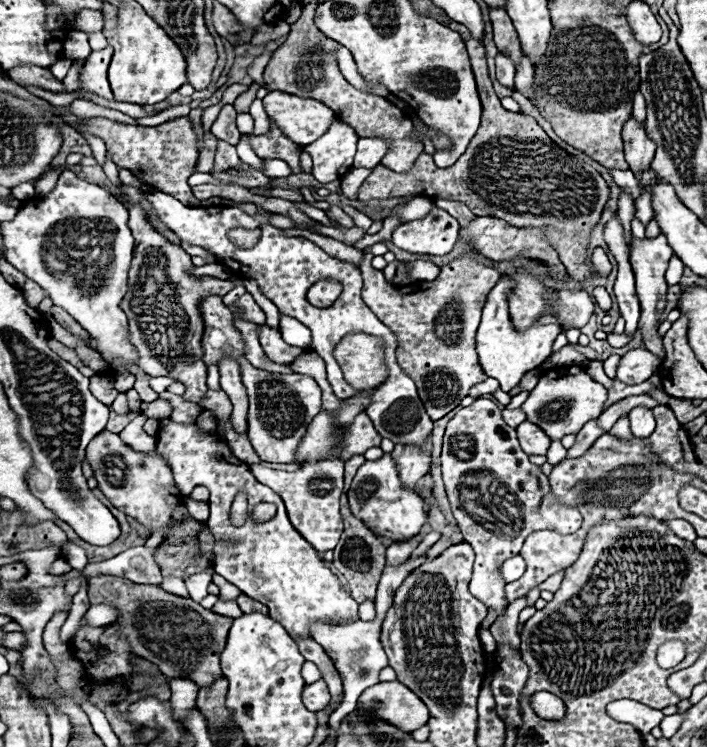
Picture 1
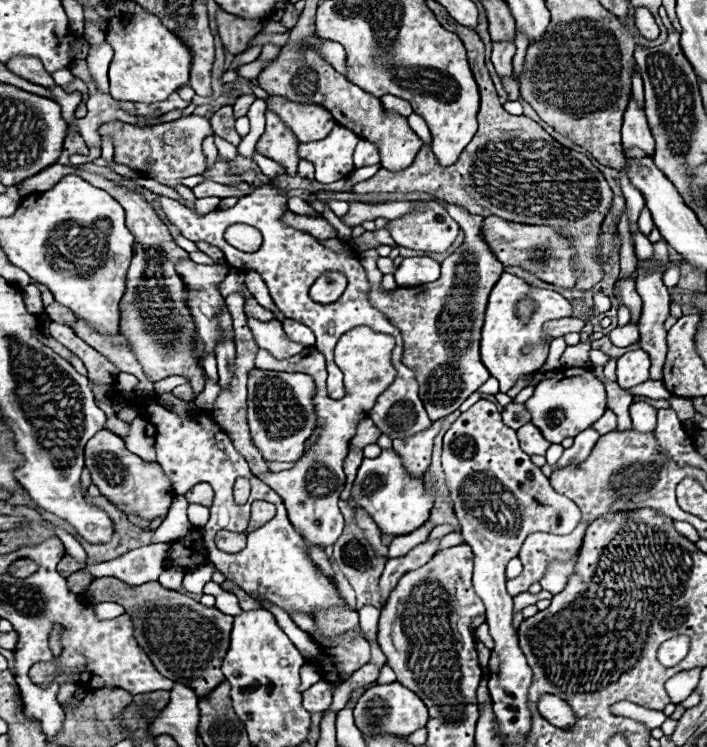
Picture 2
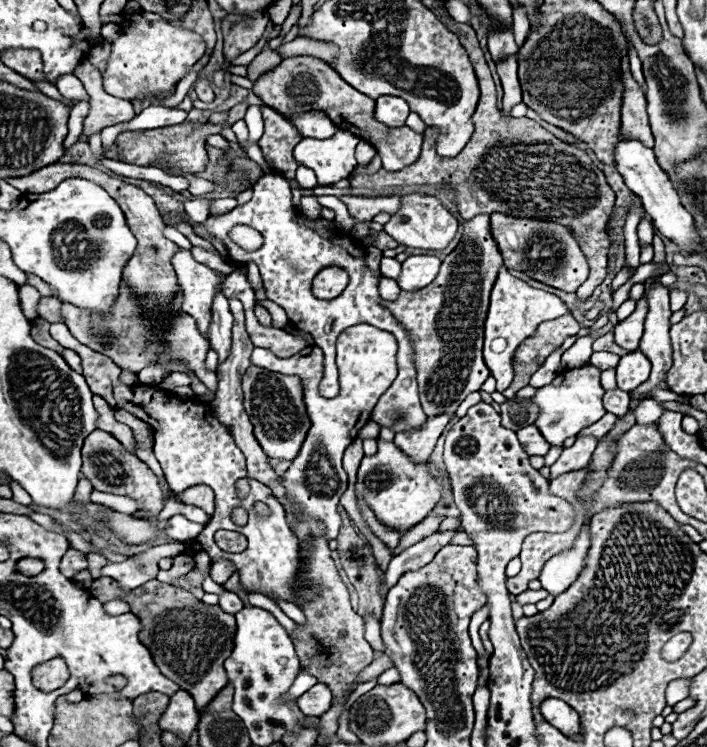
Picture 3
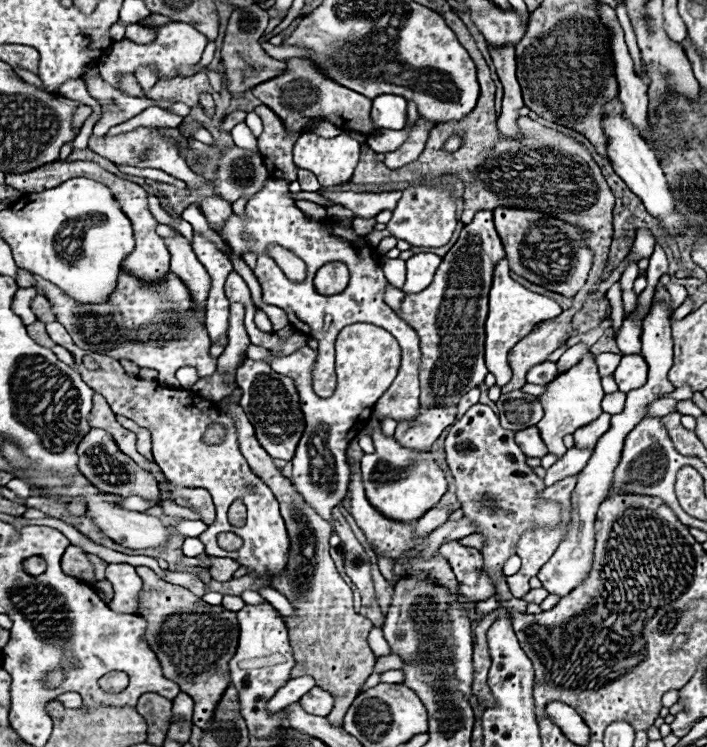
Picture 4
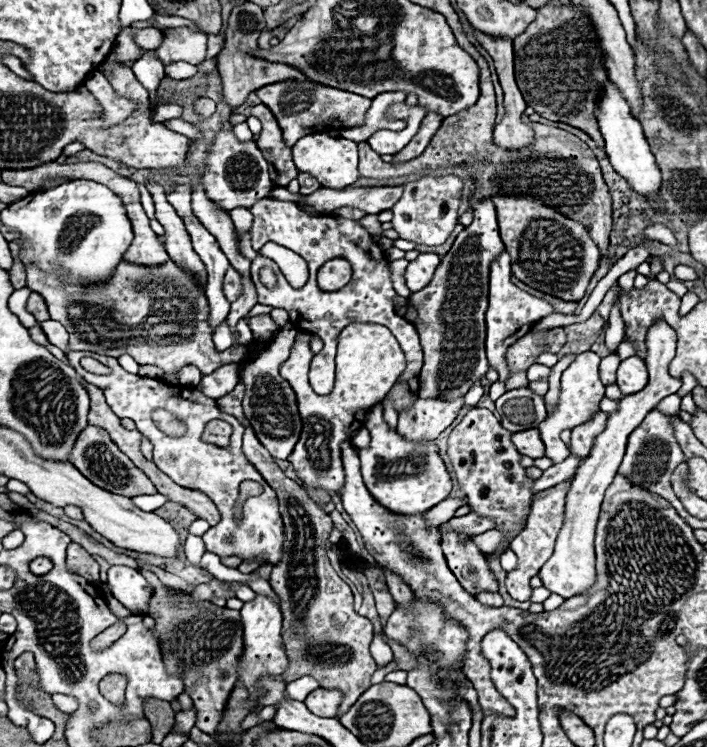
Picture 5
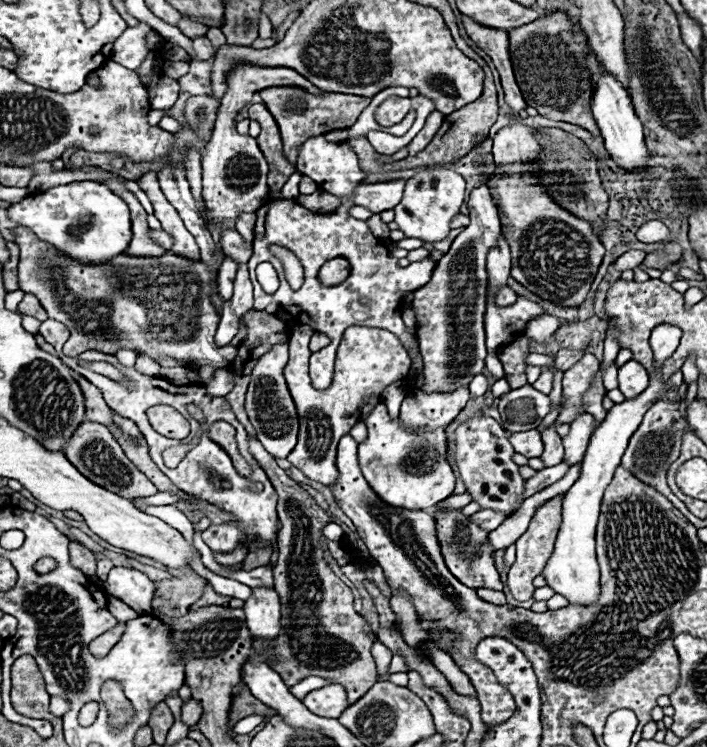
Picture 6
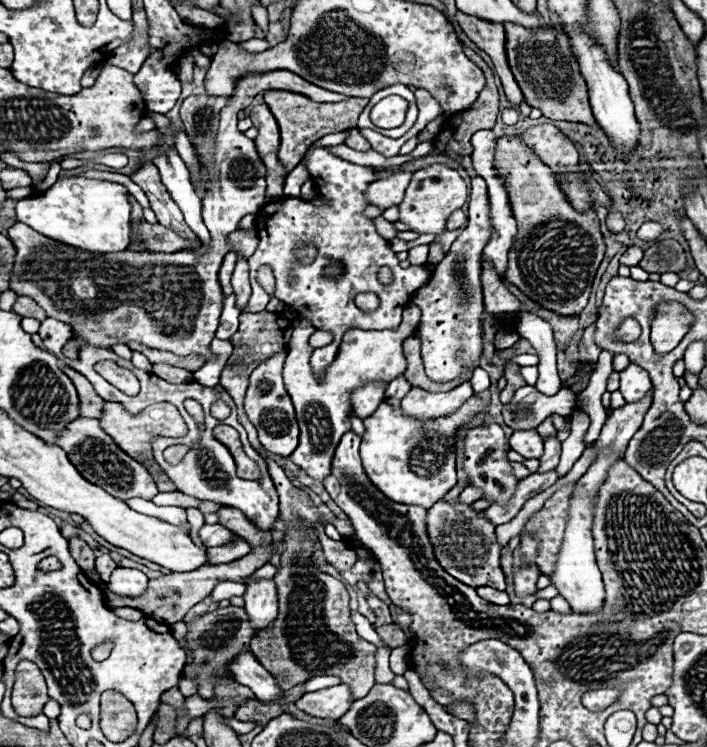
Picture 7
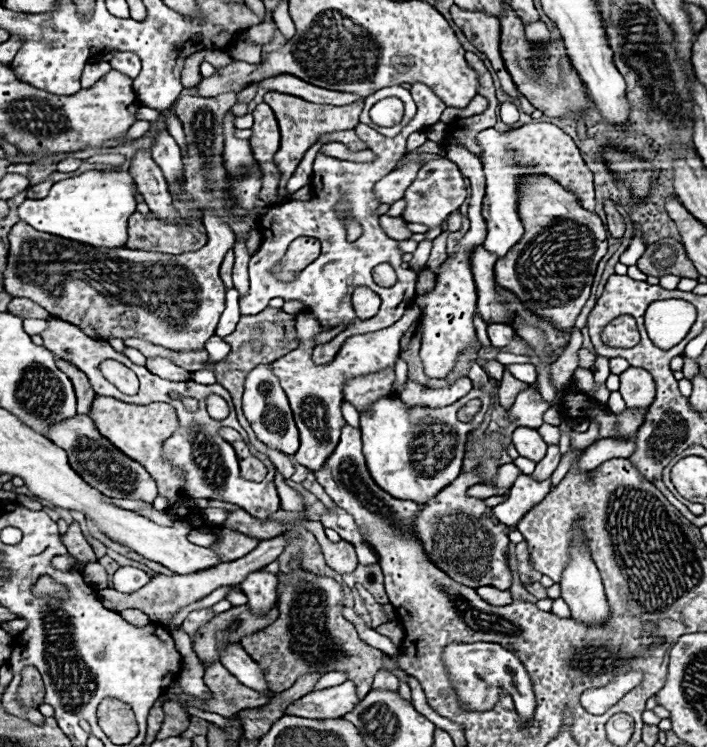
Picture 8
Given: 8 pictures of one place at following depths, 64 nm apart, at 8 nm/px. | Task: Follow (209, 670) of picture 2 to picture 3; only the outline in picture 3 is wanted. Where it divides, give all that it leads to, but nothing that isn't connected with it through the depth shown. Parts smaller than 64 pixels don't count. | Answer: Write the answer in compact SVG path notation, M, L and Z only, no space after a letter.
M102 578L102 582L92 582L90 592L100 602L126 598L126 602L132 606L132 614L136 614L142 622L140 642L152 652L160 672L176 682L182 690L190 692L190 696L196 700L198 714L202 714L208 702L228 684L224 660L232 654L234 648L234 614L224 612L220 606L204 604L202 600L196 600L192 592L164 584L156 578L128 594L124 594L110 578Z

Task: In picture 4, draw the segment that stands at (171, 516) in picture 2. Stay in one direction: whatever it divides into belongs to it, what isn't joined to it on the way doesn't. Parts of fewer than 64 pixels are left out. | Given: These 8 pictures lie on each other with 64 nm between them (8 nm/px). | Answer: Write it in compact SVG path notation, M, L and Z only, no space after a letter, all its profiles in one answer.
M182 520L182 522L176 526L176 530L178 530L182 536L186 536L186 538L198 538L206 528L208 528L208 526L206 526L202 520Z

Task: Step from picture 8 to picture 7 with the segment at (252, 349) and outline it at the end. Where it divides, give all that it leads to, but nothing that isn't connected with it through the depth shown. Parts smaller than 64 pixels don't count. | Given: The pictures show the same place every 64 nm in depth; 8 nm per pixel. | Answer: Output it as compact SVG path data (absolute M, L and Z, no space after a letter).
M264 310L264 312L258 312L258 314L248 314L248 312L242 312L240 314L240 328L230 338L232 340L232 346L234 346L234 352L232 352L232 356L228 358L226 366L220 372L220 384L234 398L234 404L238 408L238 420L240 422L248 420L246 414L244 414L242 402L244 402L244 394L246 394L246 388L248 388L248 376L250 376L250 372L260 362L276 356L278 352L286 352L290 348L290 336L292 336L292 324L280 312L268 312L268 310Z

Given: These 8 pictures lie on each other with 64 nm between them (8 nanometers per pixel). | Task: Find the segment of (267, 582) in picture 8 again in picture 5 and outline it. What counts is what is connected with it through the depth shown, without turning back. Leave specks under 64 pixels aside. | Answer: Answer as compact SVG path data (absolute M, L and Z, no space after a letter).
M256 594L254 600L246 602L240 610L244 624L244 654L238 662L238 686L250 690L250 704L258 704L258 692L254 690L260 676L282 676L288 658L282 648L282 612L280 606L270 598Z

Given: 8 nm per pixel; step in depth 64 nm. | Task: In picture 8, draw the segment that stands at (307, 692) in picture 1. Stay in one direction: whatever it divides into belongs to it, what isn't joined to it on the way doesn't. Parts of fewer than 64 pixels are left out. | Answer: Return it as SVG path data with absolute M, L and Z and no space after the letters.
M346 680L340 686L314 690L292 704L286 706L284 714L288 716L302 716L302 718L336 718L344 716L354 710L354 706L360 702L360 696L356 692L354 682Z

